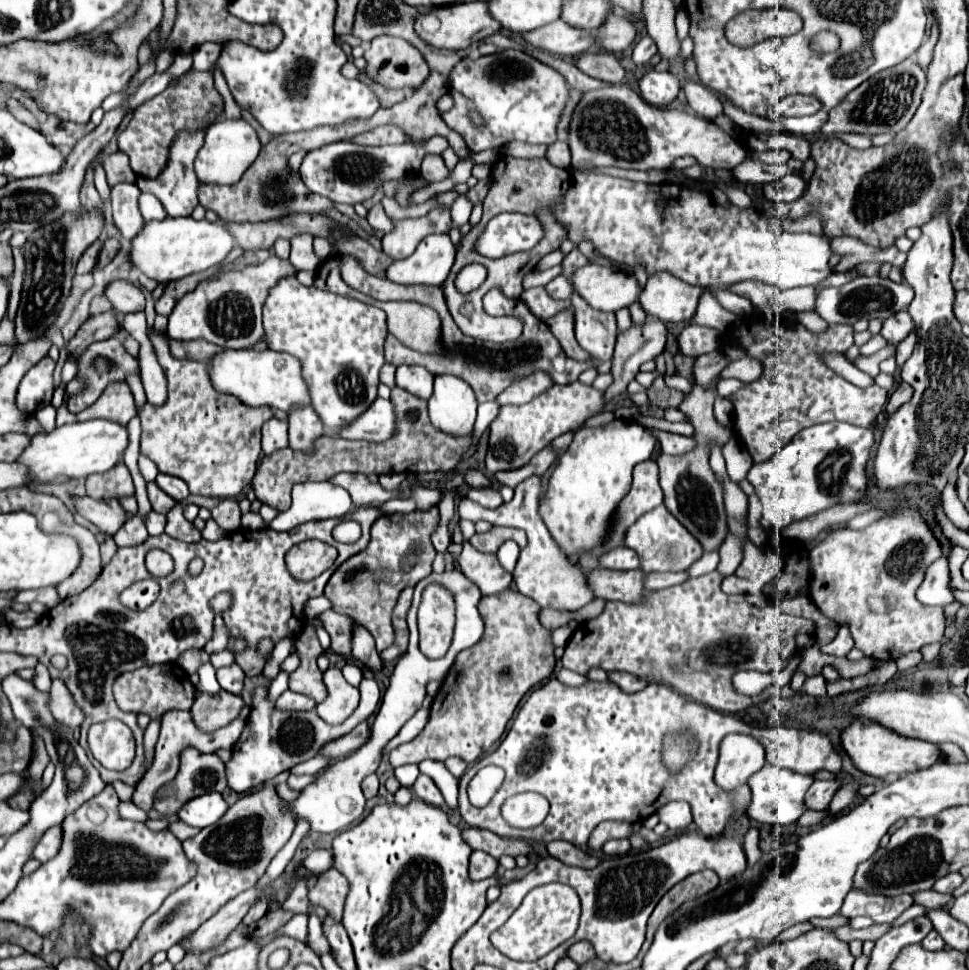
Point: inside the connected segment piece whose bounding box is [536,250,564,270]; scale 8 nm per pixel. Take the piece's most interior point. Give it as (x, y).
(556, 257)

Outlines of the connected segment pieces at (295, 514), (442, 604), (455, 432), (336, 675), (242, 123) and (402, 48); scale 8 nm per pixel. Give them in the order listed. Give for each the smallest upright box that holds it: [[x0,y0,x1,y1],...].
[[268,482,352,530],[418,583,455,659],[428,376,476,438],[316,666,358,724],[194,118,260,184],[364,36,430,90]]

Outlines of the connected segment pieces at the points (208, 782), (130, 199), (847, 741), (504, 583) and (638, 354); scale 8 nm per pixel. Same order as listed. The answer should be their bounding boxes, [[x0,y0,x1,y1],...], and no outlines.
[[154,748,226,814],[112,184,144,238],[840,722,940,778],[458,544,512,594],[606,316,668,400]]

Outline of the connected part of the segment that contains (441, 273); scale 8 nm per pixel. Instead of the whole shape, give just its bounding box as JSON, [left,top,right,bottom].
[386,234,456,286]

